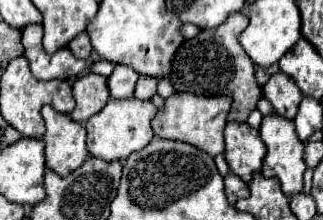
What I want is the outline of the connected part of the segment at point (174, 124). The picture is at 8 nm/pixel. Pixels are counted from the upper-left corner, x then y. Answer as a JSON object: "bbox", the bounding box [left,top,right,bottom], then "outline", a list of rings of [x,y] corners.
{"bbox":[152,93,230,157],"outline":[[[176,93],[164,101],[164,107],[152,119],[154,135],[160,139],[176,139],[190,143],[216,157],[224,151],[224,125],[230,111],[230,97],[198,97],[194,93]]]}

